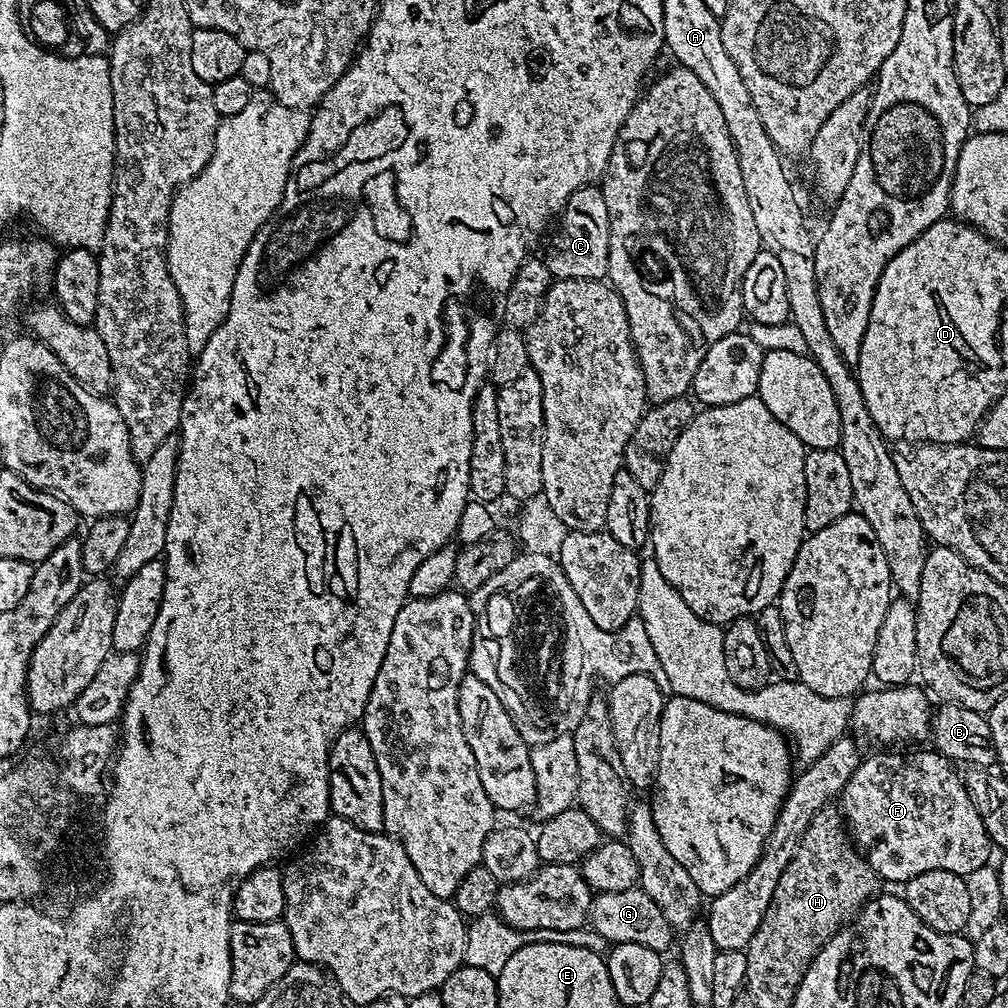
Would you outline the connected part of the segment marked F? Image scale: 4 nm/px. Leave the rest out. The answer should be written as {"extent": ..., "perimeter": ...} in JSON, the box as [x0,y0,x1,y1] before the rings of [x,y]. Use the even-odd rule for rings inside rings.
{"extent":[838,750,994,882],"perimeter":[[[880,750],[877,756],[865,755],[858,766],[858,770],[854,770],[850,782],[846,782],[844,791],[838,797],[838,808],[846,821],[847,831],[854,841],[855,847],[859,849],[864,859],[875,870],[877,877],[881,881],[899,880],[899,882],[905,882],[914,878],[915,875],[922,874],[928,870],[948,870],[953,871],[956,875],[966,877],[974,870],[978,870],[983,864],[989,863],[990,857],[988,855],[994,852],[994,845],[988,839],[986,826],[983,825],[982,818],[979,816],[979,810],[976,808],[975,802],[967,790],[965,777],[960,772],[959,774],[956,773],[956,769],[958,769],[957,765],[953,761],[945,756],[941,756],[935,750],[912,752],[909,756],[903,756],[900,750]]]}

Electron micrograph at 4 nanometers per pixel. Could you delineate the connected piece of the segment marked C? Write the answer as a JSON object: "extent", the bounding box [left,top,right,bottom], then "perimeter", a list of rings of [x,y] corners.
{"extent":[542,186,610,280],"perimeter":[[[585,186],[570,194],[555,228],[548,249],[542,253],[544,265],[553,277],[558,280],[604,280],[610,258],[610,218],[603,191],[596,186]]]}

